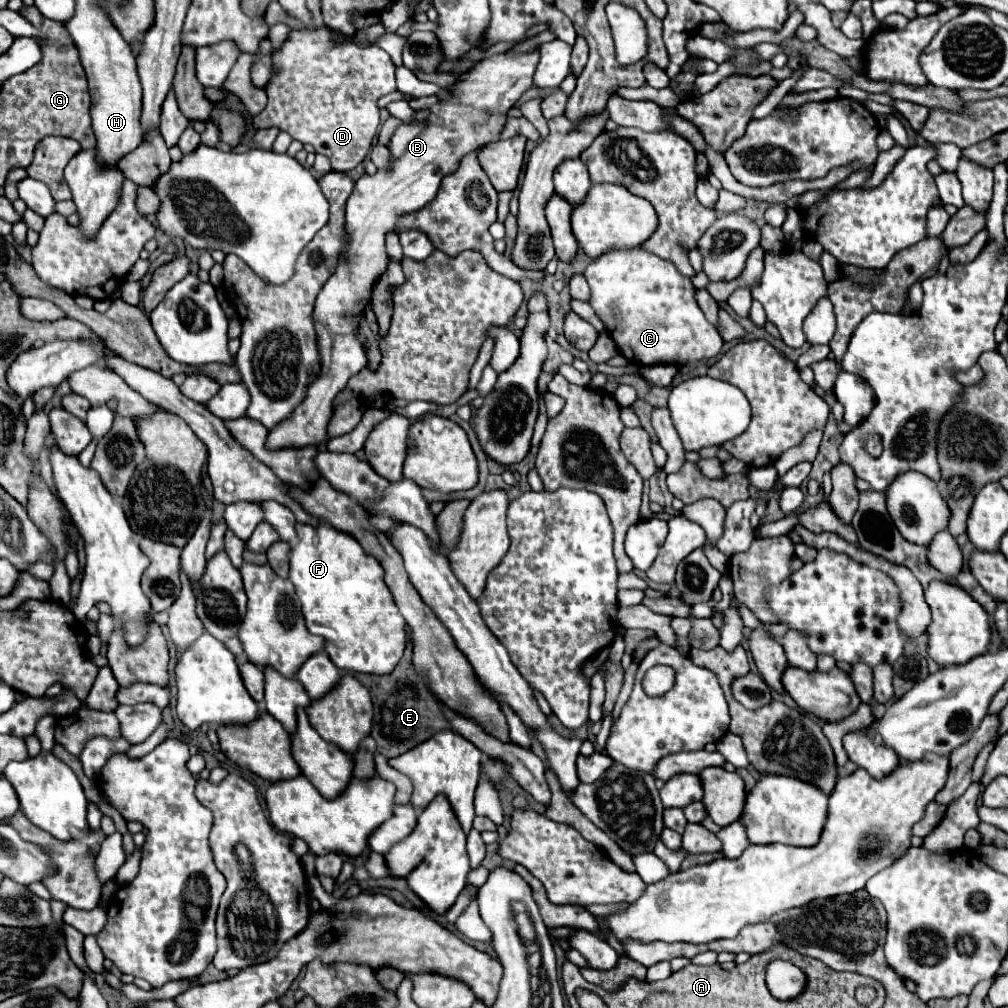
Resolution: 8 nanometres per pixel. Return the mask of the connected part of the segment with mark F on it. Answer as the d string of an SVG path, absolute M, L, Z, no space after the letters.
M297 524L299 544L291 548L291 570L289 578L295 584L295 592L301 600L301 612L305 616L307 630L325 638L325 652L339 670L367 672L367 674L389 674L397 666L405 650L405 620L399 614L397 604L393 604L391 592L383 582L383 568L365 556L357 540L341 536L341 532L331 532L325 524L311 528L309 524Z

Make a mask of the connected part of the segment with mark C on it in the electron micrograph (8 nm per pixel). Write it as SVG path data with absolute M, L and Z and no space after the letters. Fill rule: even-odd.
M625 248L625 250L613 250L605 256L595 258L587 270L585 278L591 288L591 300L589 304L595 308L599 318L603 320L605 328L609 330L611 338L615 340L619 352L637 366L651 366L661 362L673 362L673 364L689 364L703 358L713 358L719 354L723 340L713 324L705 320L705 314L697 308L695 302L695 288L689 278L681 276L673 264L663 262L661 258L641 250L641 248Z

